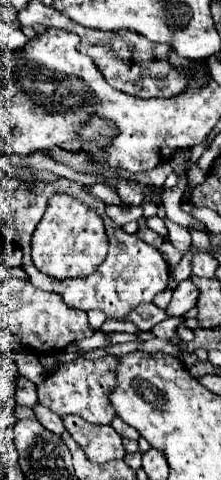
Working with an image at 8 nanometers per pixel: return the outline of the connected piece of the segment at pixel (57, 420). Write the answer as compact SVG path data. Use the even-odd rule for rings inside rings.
M37 405L37 407L35 407L35 415L37 415L39 423L41 423L45 429L49 429L51 433L57 433L57 435L63 435L63 433L65 433L63 419L61 419L61 417L57 417L55 413L51 413L49 409L45 409L45 407Z

